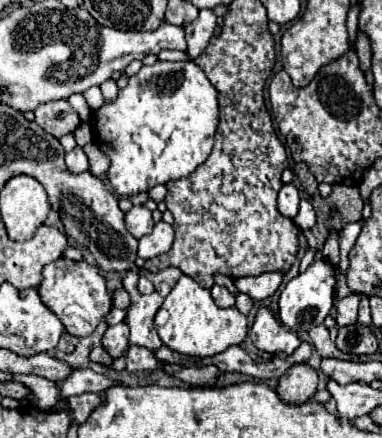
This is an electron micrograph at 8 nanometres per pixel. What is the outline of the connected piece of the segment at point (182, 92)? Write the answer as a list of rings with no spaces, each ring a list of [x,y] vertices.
[[[157,61],[155,65],[143,65],[139,73],[131,75],[127,87],[119,89],[115,101],[105,101],[103,107],[93,113],[95,141],[111,159],[105,173],[111,189],[117,195],[133,197],[159,183],[189,177],[211,153],[215,125],[219,123],[217,95],[219,93],[215,93],[215,87],[207,81],[207,75],[193,61]]]

